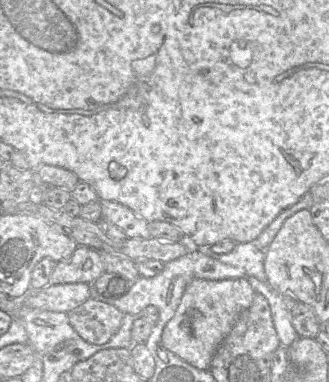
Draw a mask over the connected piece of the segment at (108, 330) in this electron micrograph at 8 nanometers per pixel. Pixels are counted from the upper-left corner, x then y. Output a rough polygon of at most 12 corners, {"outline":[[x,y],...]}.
{"outline":[[89,298],[66,313],[88,343],[103,345],[124,313]]}

